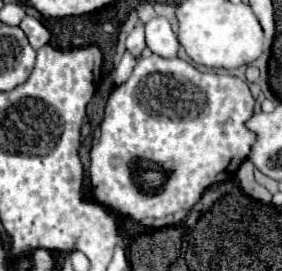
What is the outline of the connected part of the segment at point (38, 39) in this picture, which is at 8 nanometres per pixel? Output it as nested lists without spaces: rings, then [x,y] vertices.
[[[25,17],[23,21],[21,21],[21,25],[19,25],[23,31],[25,31],[25,35],[27,35],[27,39],[29,39],[29,43],[31,43],[31,47],[33,49],[39,49],[39,47],[43,47],[45,43],[49,43],[49,31],[41,25],[41,21],[37,21],[35,17]]]

